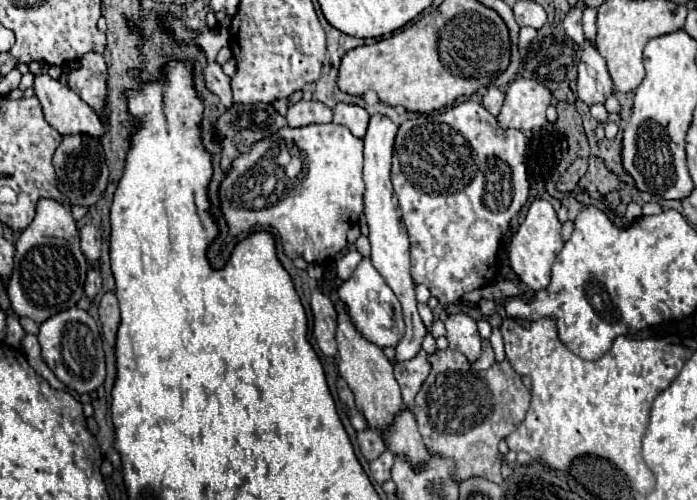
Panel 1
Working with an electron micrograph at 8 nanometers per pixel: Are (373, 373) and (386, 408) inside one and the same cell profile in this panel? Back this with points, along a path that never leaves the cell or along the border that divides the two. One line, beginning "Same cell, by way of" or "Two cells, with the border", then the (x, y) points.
Same cell, by way of (389, 388)

